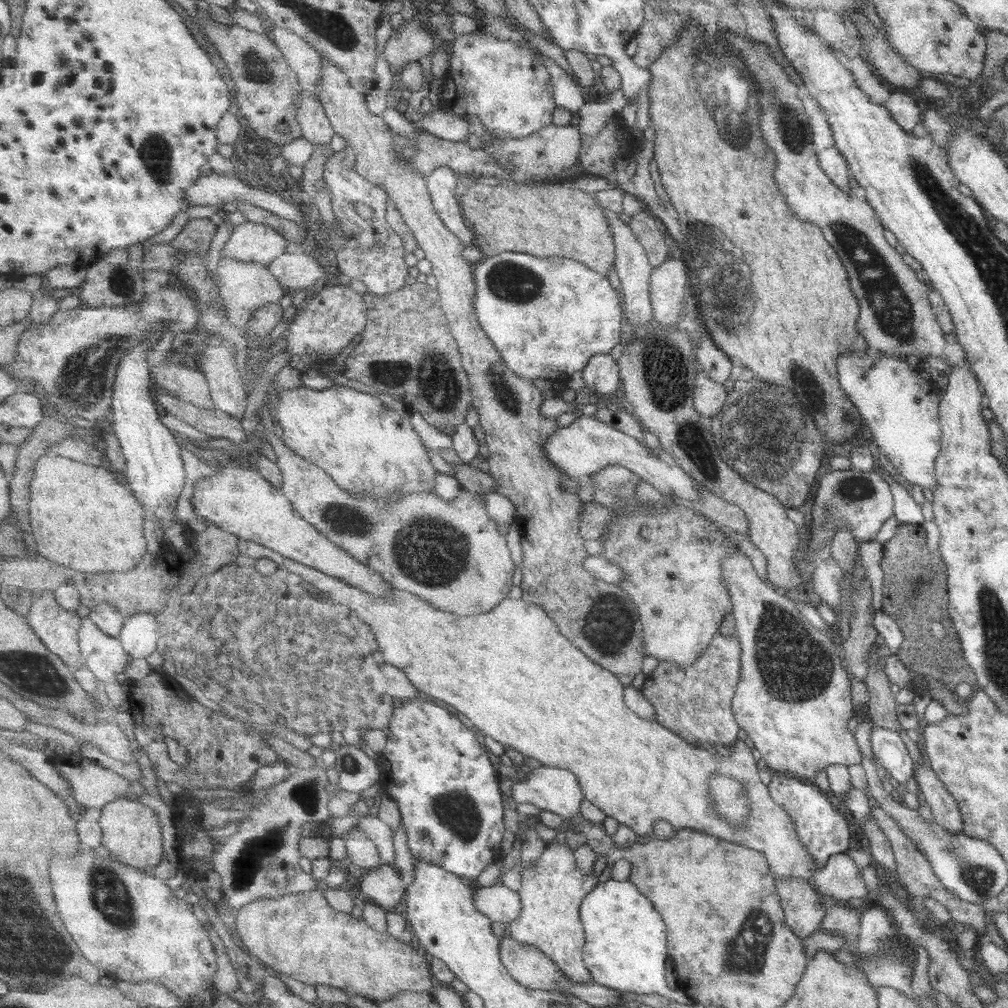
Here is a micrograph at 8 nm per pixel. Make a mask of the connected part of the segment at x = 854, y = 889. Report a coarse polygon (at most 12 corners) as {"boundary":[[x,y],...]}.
{"boundary":[[828,858],[814,873],[820,894],[834,900],[868,900],[853,858]]}

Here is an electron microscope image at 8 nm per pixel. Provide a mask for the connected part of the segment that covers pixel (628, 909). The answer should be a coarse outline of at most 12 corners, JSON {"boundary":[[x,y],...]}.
{"boundary":[[631,880],[581,910],[594,980],[691,1004],[669,982],[668,926]]}

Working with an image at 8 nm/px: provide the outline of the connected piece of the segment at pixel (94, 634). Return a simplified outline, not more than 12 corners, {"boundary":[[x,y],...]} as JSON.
{"boundary":[[87,616],[81,629],[85,665],[98,686],[122,694],[118,676],[130,666],[122,640]]}

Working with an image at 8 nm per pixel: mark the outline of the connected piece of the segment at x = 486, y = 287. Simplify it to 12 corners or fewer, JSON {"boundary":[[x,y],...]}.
{"boundary":[[506,251],[475,264],[478,318],[530,381],[621,343],[608,275]]}

